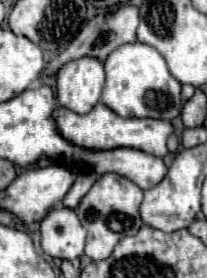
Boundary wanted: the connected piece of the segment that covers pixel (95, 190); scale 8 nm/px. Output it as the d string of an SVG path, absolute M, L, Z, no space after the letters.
M104 174L94 182L94 186L88 190L88 194L80 200L76 208L76 216L88 232L86 256L90 260L94 262L106 260L112 254L118 240L122 240L124 236L134 236L140 230L142 226L138 214L140 202L142 202L142 190L128 178L122 178L118 174Z

